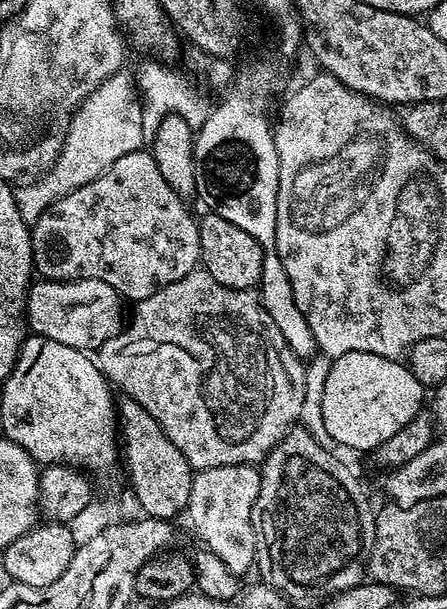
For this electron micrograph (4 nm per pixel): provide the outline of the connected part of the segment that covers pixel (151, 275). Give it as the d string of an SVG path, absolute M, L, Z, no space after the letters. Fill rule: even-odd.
M137 151L130 155L122 155L122 159L118 159L118 163L114 163L102 175L98 175L98 179L70 191L62 199L55 201L35 221L34 228L31 230L32 263L35 272L40 273L41 278L49 281L80 281L84 277L102 279L106 283L110 283L110 287L114 287L114 291L118 291L121 298L127 299L129 302L135 303L146 299L150 295L154 295L154 291L158 291L170 283L183 282L187 273L197 268L200 260L200 227L197 218L195 216L192 218L191 211L184 205L187 205L185 198L179 197L170 187L170 183L166 183L166 179L162 179L162 171L158 171L158 163L154 163L151 152Z

